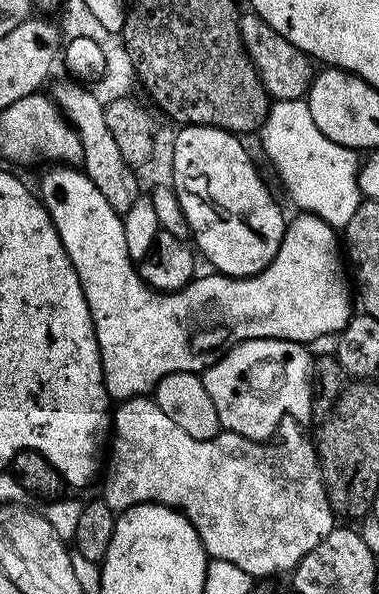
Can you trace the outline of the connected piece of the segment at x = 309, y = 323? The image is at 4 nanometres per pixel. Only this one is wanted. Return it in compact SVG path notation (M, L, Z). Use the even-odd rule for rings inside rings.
M50 166L45 169L47 172L42 176L42 192L40 191L40 199L43 204L46 206L46 212L52 218L52 222L56 226L56 230L60 234L60 242L64 242L64 250L68 254L68 258L72 262L72 266L76 270L76 274L80 278L80 286L84 290L84 298L88 302L88 310L92 314L92 322L94 323L94 333L96 334L96 342L98 343L98 349L100 350L100 354L102 355L102 377L104 378L104 386L106 387L106 395L109 397L111 401L121 402L124 400L131 400L134 396L144 396L150 393L153 393L154 389L158 387L158 384L161 380L167 376L168 374L176 374L177 372L197 372L199 374L206 371L207 368L210 367L211 364L215 364L222 355L226 352L229 352L231 348L234 347L235 344L244 341L244 340L294 340L297 344L306 344L307 342L311 342L310 340L318 340L321 336L326 336L331 332L331 334L337 334L342 331L343 328L346 327L346 323L350 320L352 315L352 309L350 309L350 296L352 300L352 288L348 283L348 276L342 273L342 264L344 268L344 260L340 255L340 236L339 233L333 228L331 224L328 222L324 222L318 216L311 216L309 214L298 214L298 217L295 220L291 219L289 223L286 225L286 232L282 235L282 245L278 247L278 253L274 255L272 258L272 262L263 272L258 272L254 276L224 276L221 274L210 274L214 276L202 276L199 275L197 278L190 281L189 284L186 285L185 288L181 288L178 292L155 292L154 289L147 286L142 277L138 275L138 269L136 267L135 261L130 259L130 255L128 254L128 242L124 242L124 226L122 225L122 216L116 211L112 210L112 206L108 206L107 200L104 199L104 194L100 194L100 190L94 183L88 179L85 171L79 170L74 166Z

